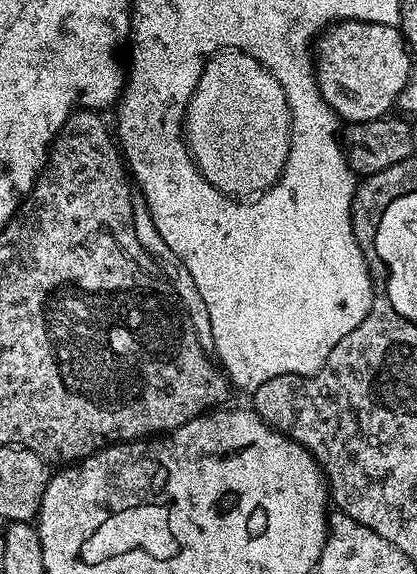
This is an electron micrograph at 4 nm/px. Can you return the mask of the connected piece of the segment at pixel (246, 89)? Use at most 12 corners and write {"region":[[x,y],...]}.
{"region":[[249,48],[200,55],[179,124],[226,197],[280,180],[293,104]]}

